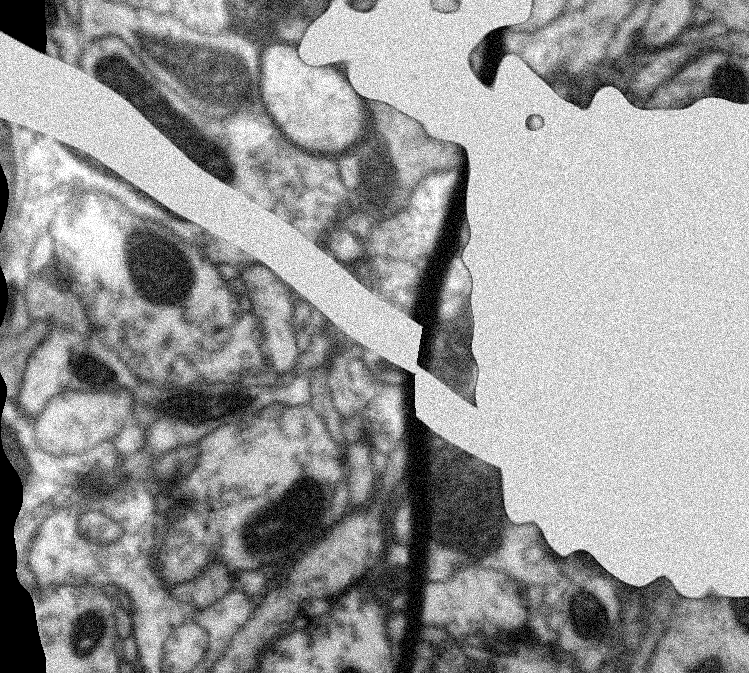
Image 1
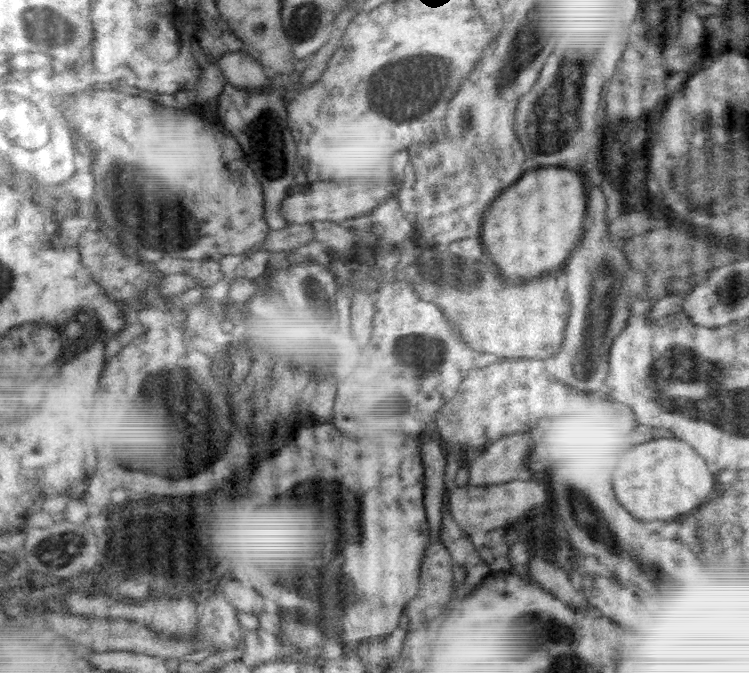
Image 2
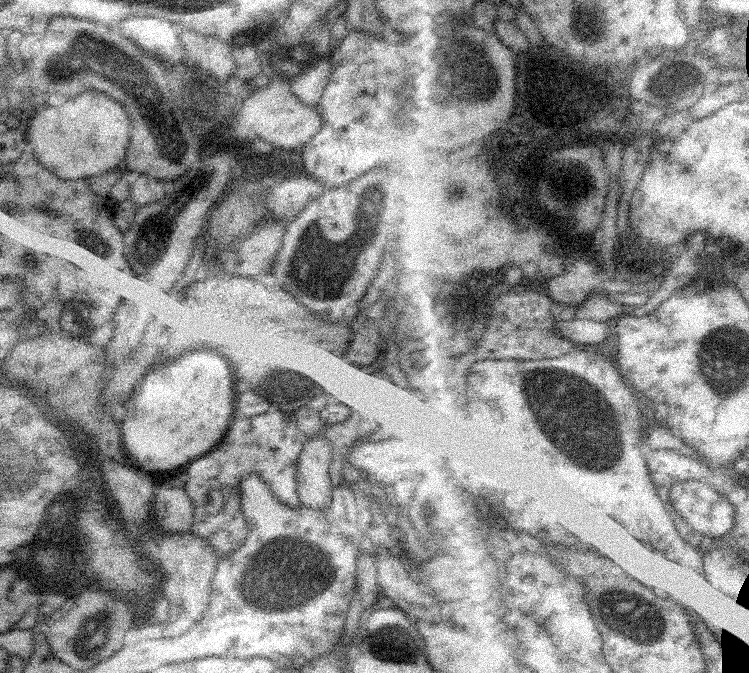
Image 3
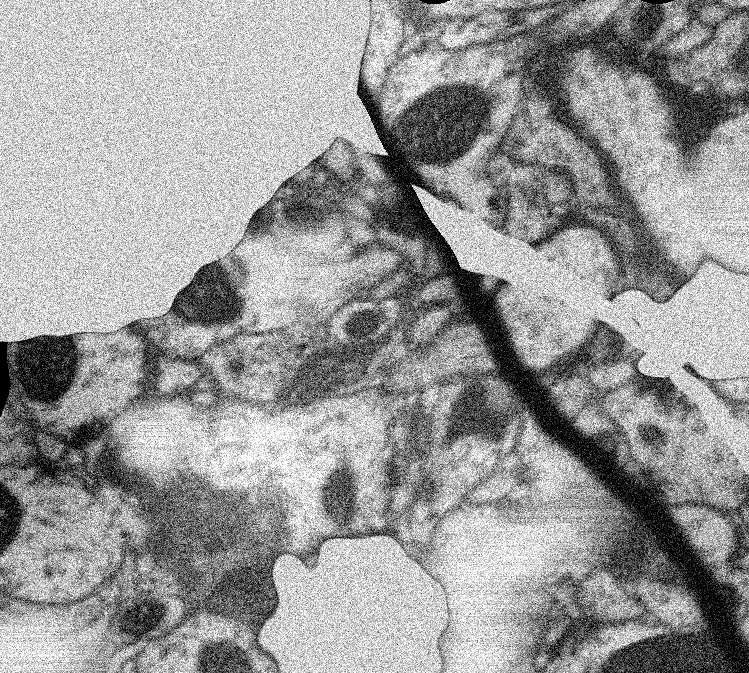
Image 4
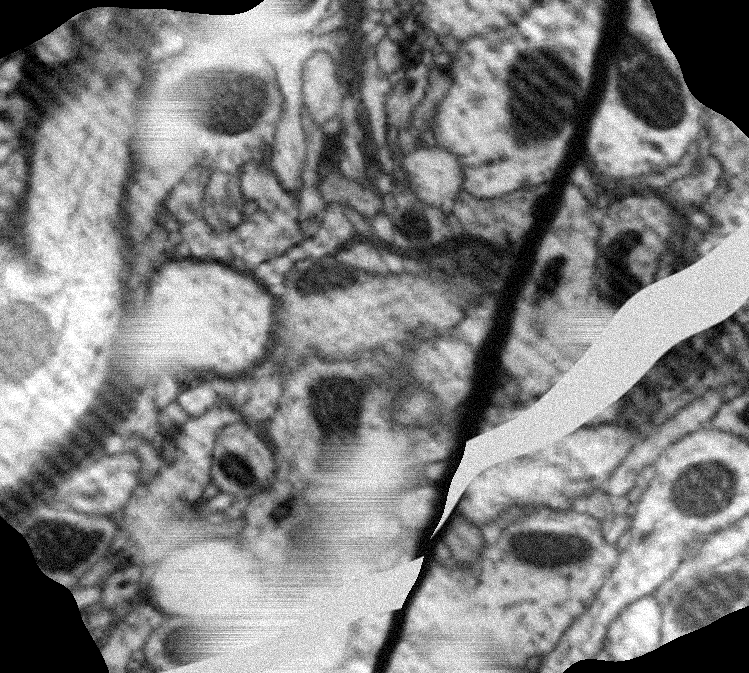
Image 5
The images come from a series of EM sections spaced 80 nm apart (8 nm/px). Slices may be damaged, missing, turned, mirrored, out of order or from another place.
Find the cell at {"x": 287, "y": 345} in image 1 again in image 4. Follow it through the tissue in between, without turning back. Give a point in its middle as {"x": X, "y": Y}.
{"x": 328, "y": 287}

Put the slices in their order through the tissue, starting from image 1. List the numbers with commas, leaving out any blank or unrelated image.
1, 2, 3, 4, 5

